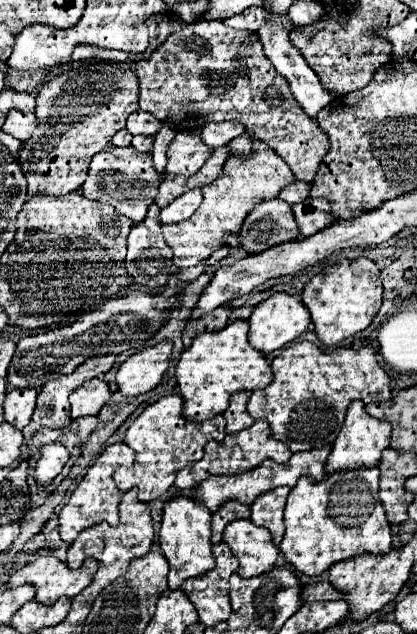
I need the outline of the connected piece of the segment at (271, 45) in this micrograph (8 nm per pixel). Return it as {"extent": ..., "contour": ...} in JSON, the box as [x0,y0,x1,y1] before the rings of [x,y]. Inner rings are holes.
{"extent":[258,22,334,118],"contour":[[[270,22],[264,24],[260,30],[258,30],[258,36],[260,36],[260,42],[264,44],[264,54],[266,58],[272,62],[272,66],[290,82],[290,90],[294,94],[294,98],[300,102],[300,106],[304,108],[304,112],[314,118],[328,102],[332,102],[334,94],[328,92],[322,84],[322,80],[316,76],[316,72],[306,64],[306,60],[302,58],[302,54],[298,52],[298,48],[290,46],[290,40],[288,40],[288,28],[284,28],[284,24],[281,22],[271,24]]]}

